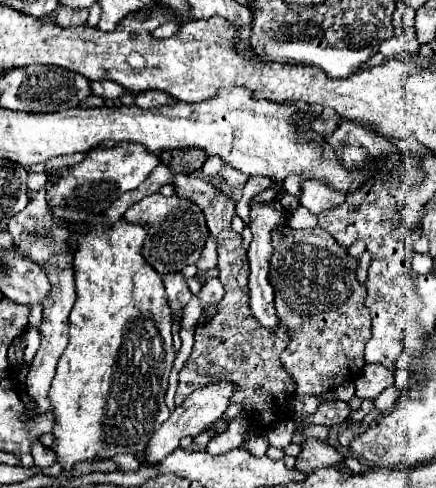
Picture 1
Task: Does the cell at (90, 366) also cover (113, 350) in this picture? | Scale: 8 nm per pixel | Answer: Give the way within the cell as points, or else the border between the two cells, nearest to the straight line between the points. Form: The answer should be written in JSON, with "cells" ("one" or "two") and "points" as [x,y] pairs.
{"cells":"one","points":[[100,357]]}

